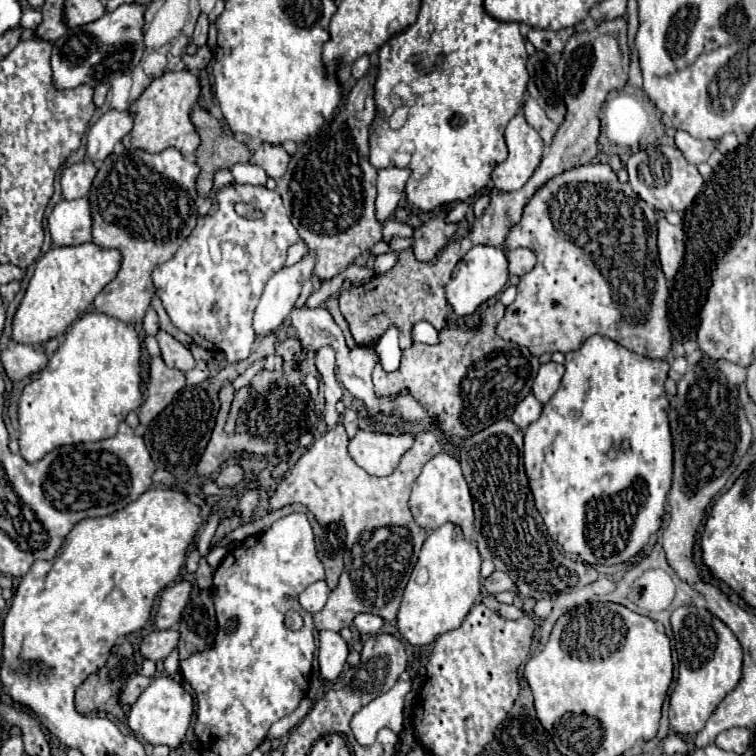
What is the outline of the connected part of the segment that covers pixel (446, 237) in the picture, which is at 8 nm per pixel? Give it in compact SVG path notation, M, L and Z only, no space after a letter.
M441 216L431 218L423 226L415 230L415 240L413 240L413 252L421 262L431 262L437 252L453 238L457 232L459 224L445 222Z

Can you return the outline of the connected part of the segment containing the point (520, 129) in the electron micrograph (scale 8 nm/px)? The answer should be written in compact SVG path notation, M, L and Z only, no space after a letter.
M517 114L505 128L505 142L509 158L493 170L493 184L501 192L515 192L539 166L543 158L543 140L539 132L527 124L525 116Z

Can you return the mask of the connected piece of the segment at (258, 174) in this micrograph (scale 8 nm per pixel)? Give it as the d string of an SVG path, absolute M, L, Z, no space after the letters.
M237 164L231 170L237 184L251 184L251 186L265 186L267 174L263 168L253 164Z

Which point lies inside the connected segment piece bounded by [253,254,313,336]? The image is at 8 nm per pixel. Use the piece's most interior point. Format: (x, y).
(280, 293)

